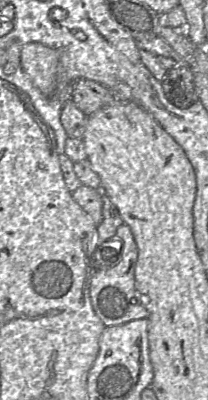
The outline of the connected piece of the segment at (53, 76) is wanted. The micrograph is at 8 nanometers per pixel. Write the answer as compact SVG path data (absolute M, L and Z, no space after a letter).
M31 42L21 50L21 66L33 85L45 96L57 89L58 53L41 43Z

